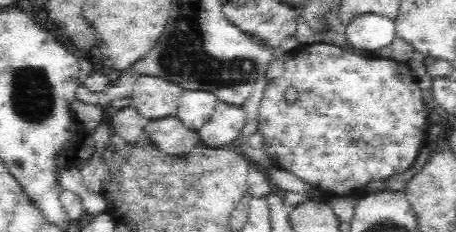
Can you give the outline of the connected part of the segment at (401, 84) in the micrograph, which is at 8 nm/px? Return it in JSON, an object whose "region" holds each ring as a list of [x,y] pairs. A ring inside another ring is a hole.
{"region":[[[333,43],[299,47],[289,55],[285,61],[285,75],[269,81],[259,109],[259,133],[265,137],[263,149],[271,155],[275,167],[293,173],[317,191],[329,191],[333,195],[347,195],[367,187],[367,183],[387,181],[393,175],[409,171],[415,165],[421,147],[429,141],[429,125],[431,121],[425,113],[421,85],[415,75],[411,75],[407,63],[395,63],[375,55],[363,59]],[[289,87],[295,87],[299,93],[295,103],[287,103],[285,99]]]}

